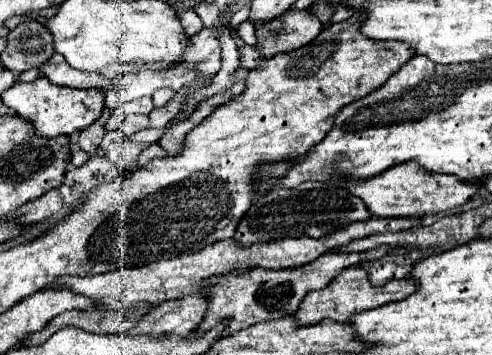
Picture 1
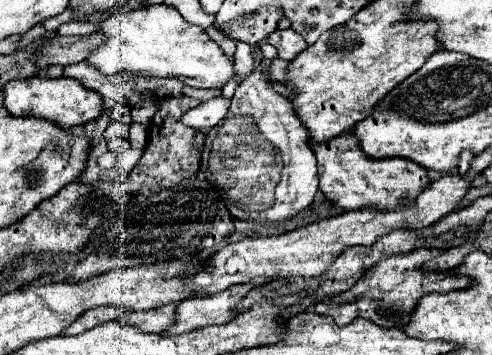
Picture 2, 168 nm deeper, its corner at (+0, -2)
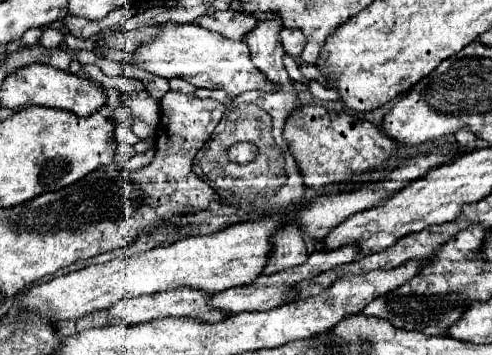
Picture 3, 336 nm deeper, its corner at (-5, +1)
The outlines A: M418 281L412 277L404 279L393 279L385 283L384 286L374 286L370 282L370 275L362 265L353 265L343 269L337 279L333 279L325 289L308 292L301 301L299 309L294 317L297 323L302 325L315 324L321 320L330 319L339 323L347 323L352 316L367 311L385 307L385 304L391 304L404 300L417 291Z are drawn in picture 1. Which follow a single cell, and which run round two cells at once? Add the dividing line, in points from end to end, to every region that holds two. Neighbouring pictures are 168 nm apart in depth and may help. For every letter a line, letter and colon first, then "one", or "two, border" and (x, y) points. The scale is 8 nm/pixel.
A: one

